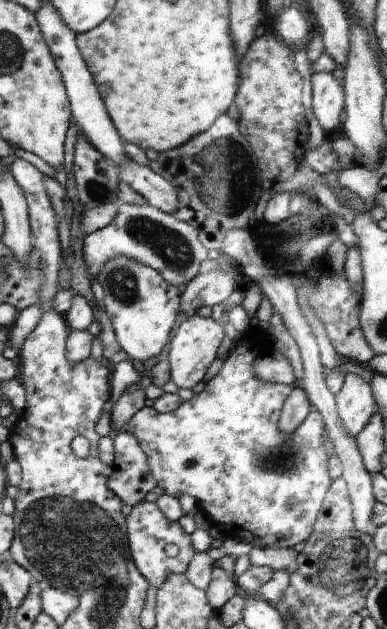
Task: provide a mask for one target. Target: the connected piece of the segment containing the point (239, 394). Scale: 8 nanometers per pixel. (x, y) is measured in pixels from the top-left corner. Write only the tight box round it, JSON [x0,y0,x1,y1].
[121,340,333,548]

